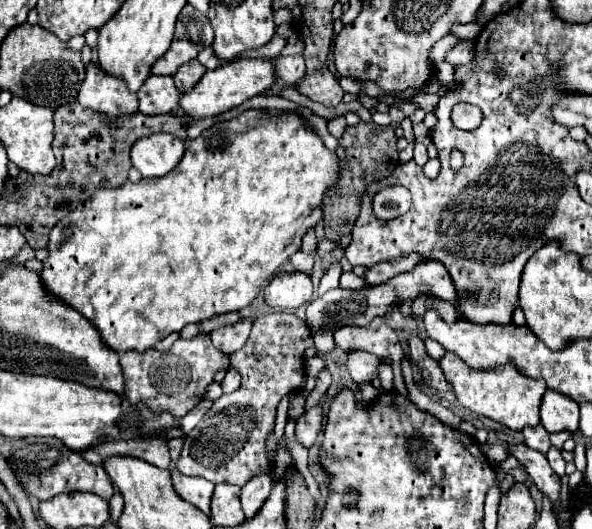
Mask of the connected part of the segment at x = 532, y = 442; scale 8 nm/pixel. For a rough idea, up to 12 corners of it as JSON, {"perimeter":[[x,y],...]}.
{"perimeter":[[539,425],[523,429],[525,445],[547,453],[549,433]]}

